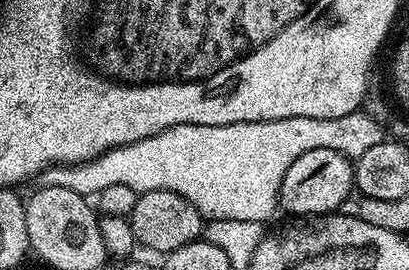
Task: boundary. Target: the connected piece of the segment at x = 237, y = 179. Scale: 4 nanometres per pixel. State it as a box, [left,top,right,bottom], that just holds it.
[39,112,387,223]

